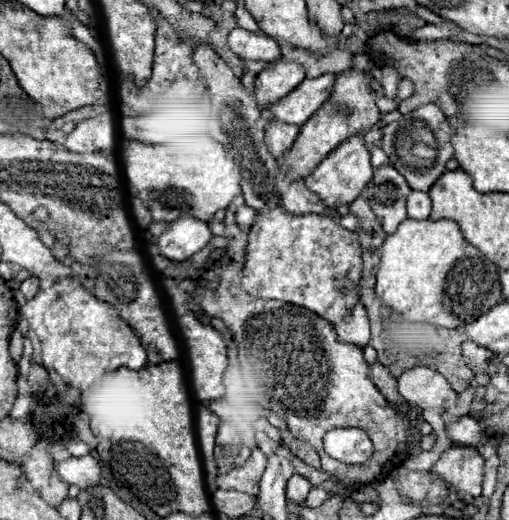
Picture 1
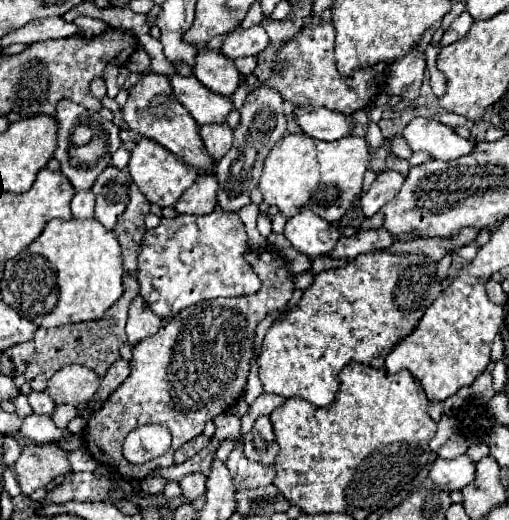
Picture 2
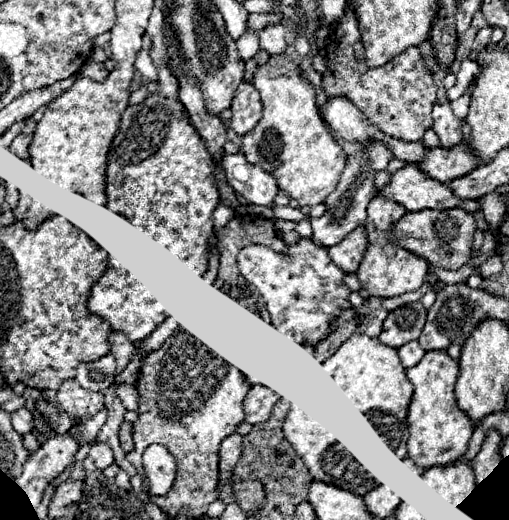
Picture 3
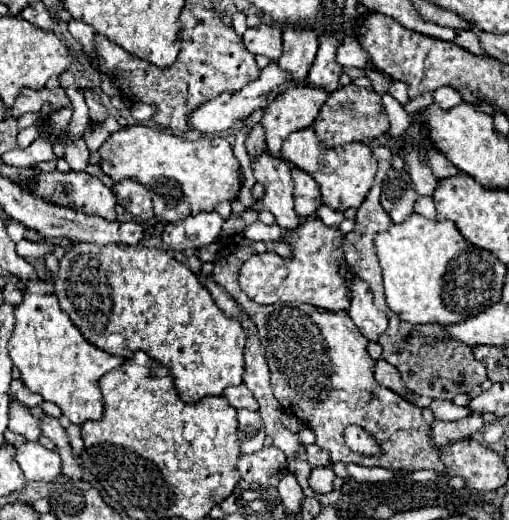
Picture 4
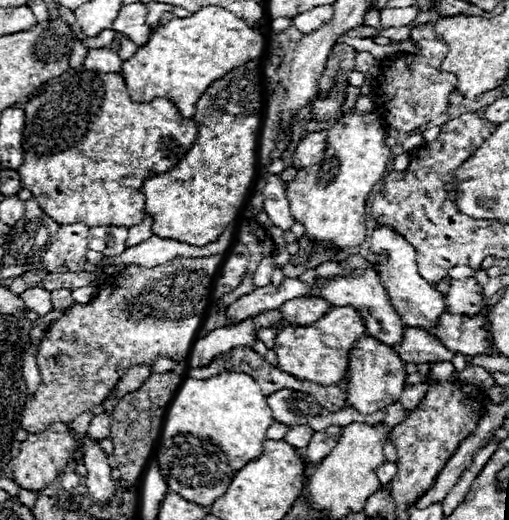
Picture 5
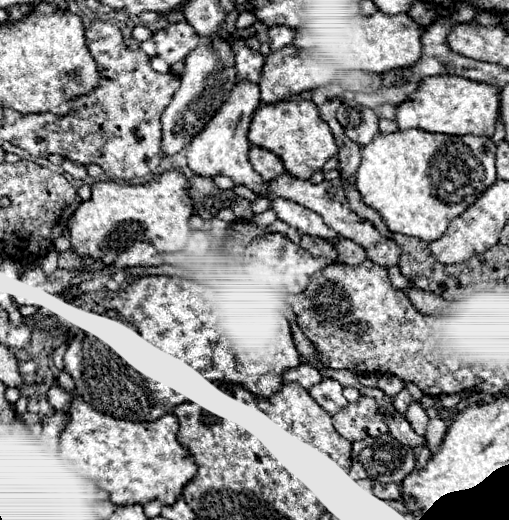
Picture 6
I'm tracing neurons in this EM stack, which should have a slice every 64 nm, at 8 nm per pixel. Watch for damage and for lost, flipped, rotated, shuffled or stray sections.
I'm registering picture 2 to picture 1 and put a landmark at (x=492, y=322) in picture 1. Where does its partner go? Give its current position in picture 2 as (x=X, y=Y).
(x=5, y=320)

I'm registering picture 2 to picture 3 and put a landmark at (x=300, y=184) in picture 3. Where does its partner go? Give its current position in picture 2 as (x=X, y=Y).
(x=285, y=191)

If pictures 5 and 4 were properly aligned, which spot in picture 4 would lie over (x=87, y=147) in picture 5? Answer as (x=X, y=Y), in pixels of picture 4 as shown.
(x=162, y=458)

